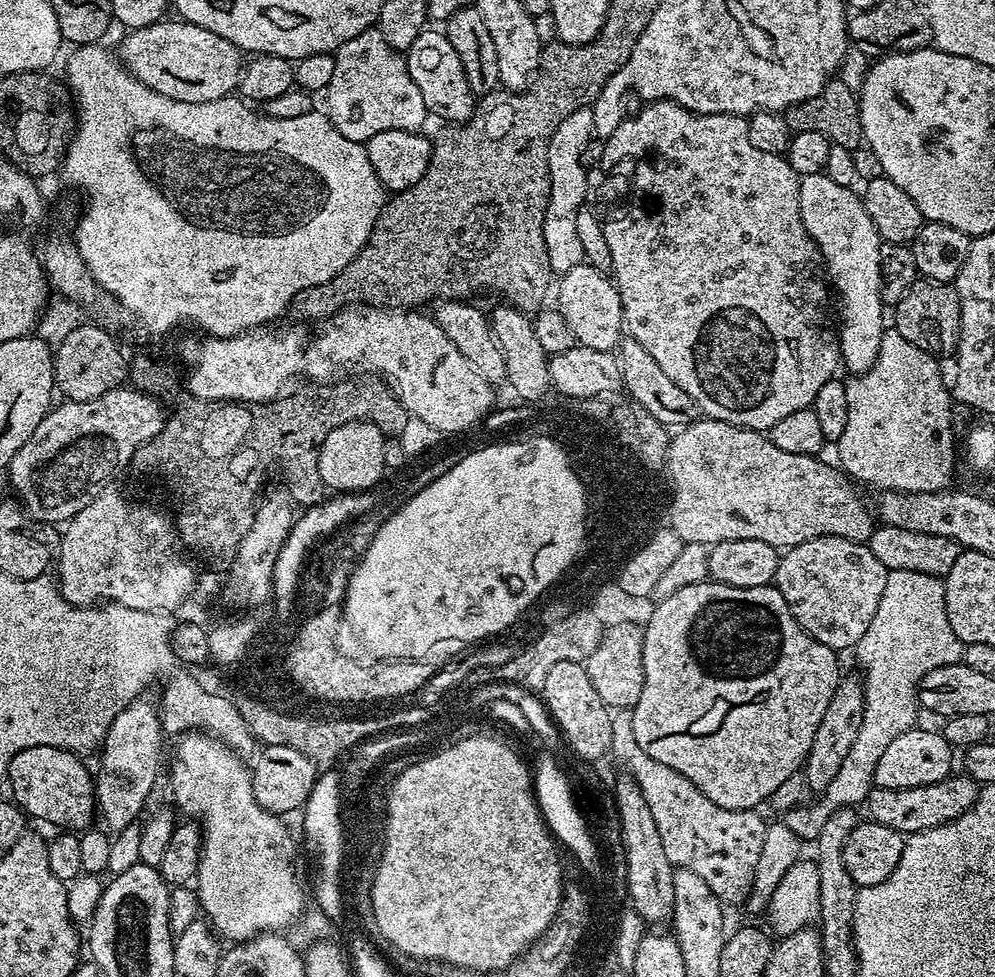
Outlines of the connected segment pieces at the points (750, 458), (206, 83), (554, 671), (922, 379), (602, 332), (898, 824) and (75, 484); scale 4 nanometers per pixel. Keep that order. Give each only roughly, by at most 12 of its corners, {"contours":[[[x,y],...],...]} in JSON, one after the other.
{"contours":[[[718,421],[672,444],[685,544],[859,544],[874,516],[816,456]],[[165,18],[118,47],[138,82],[214,102],[245,57],[222,34]],[[554,662],[538,696],[577,755],[609,755],[608,708],[584,664]],[[885,330],[846,390],[839,467],[942,492],[954,401],[941,361]],[[590,263],[562,274],[558,310],[577,345],[612,352],[624,311]],[[967,774],[930,786],[871,787],[868,816],[925,832],[974,806]],[[121,386],[60,402],[6,479],[63,525],[155,437],[166,408]]]}

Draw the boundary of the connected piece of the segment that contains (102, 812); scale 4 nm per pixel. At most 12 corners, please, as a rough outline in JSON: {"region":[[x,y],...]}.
{"region":[[146,698],[100,747],[96,802],[111,833],[139,819],[163,723]]}

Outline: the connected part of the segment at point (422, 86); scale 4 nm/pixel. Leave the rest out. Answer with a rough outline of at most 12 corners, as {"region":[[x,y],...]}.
{"region":[[425,30],[406,53],[433,117],[463,124],[478,97],[450,38]]}

